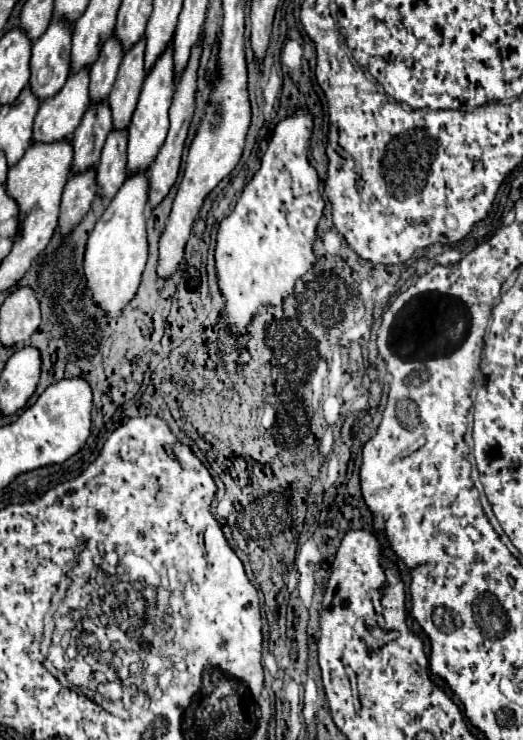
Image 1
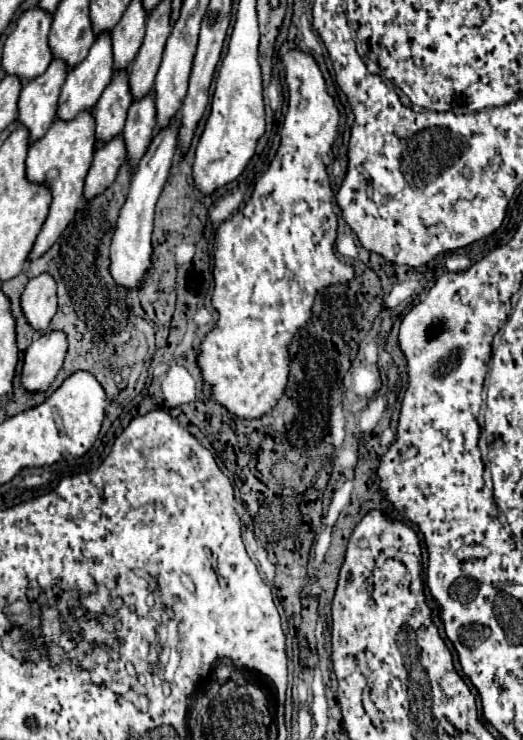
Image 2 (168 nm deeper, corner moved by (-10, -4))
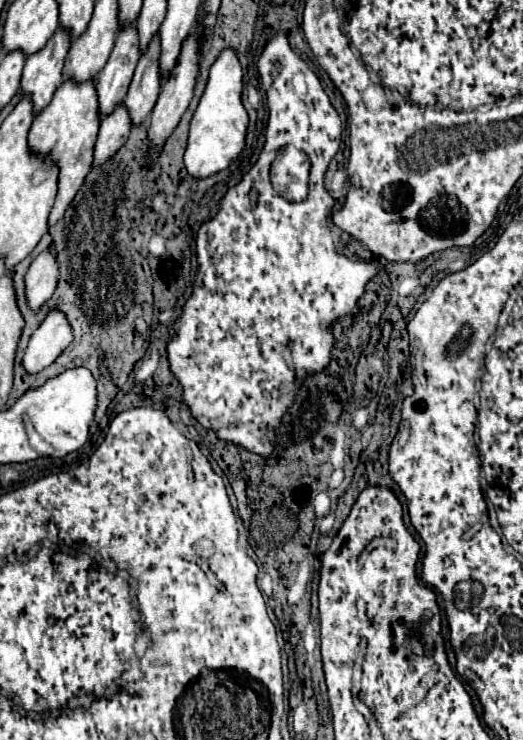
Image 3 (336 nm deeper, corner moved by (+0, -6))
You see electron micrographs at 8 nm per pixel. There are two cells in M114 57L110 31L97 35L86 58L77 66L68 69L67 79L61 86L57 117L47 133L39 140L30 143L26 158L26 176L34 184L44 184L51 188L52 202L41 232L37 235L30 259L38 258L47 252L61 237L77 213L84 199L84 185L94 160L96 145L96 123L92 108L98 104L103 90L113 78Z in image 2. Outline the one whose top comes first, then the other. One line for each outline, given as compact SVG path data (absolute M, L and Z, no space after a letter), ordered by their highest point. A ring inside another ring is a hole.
M110 31L101 32L101 34L97 35L86 58L84 58L82 62L79 62L77 66L68 69L67 79L65 79L60 90L56 118L67 121L75 119L75 116L79 115L81 112L92 111L95 104L98 104L103 90L105 90L107 85L111 82L114 72L116 72L116 70L114 69Z
M92 111L81 112L75 116L75 119L67 121L55 117L47 133L39 140L30 143L26 158L27 179L34 184L49 186L52 192L49 212L30 252L30 259L38 258L47 252L72 222L84 199L85 180L91 169L98 144Z

